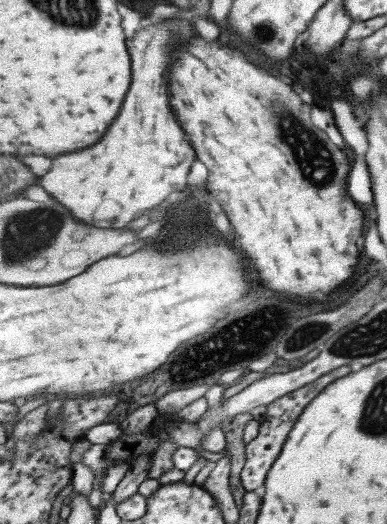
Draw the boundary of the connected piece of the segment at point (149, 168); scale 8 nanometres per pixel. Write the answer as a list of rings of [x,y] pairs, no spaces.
[[[178,16],[164,24],[152,24],[138,32],[134,40],[128,40],[128,48],[132,50],[134,82],[132,94],[128,94],[128,102],[124,104],[120,118],[116,118],[116,126],[112,126],[112,130],[108,130],[108,134],[104,136],[104,142],[96,144],[94,148],[56,158],[52,170],[42,176],[40,185],[56,200],[60,200],[76,218],[88,220],[88,224],[98,228],[124,228],[144,212],[164,204],[174,192],[186,190],[190,168],[196,162],[196,150],[186,140],[186,132],[178,124],[177,114],[170,104],[172,96],[168,94],[168,68],[170,54],[176,52],[176,44],[180,46],[180,42],[184,38],[190,38],[192,34],[196,34],[192,22]]]

